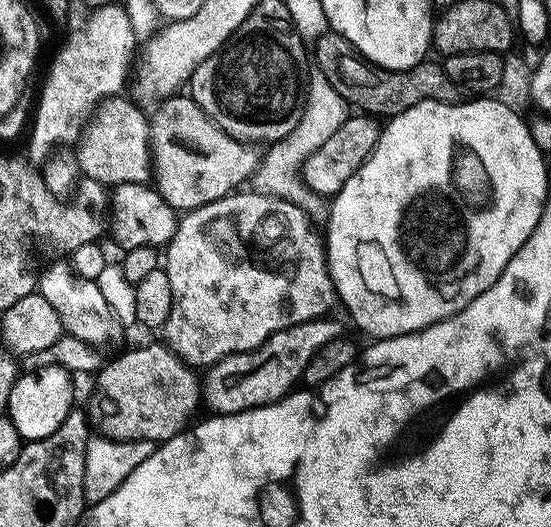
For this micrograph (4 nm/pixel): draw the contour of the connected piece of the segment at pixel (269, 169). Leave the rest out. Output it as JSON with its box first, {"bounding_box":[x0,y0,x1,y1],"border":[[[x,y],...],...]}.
{"bounding_box":[252,70,348,206],"border":[[[314,70],[309,73],[306,86],[306,105],[302,111],[302,117],[298,125],[290,131],[283,140],[271,143],[270,148],[261,157],[260,163],[252,177],[255,189],[261,190],[271,196],[281,196],[299,206],[305,205],[307,189],[300,186],[294,188],[294,183],[299,182],[303,175],[303,165],[314,152],[340,130],[340,126],[346,121],[348,105],[344,97],[336,94],[334,87],[328,82],[328,78],[322,71]]]}

